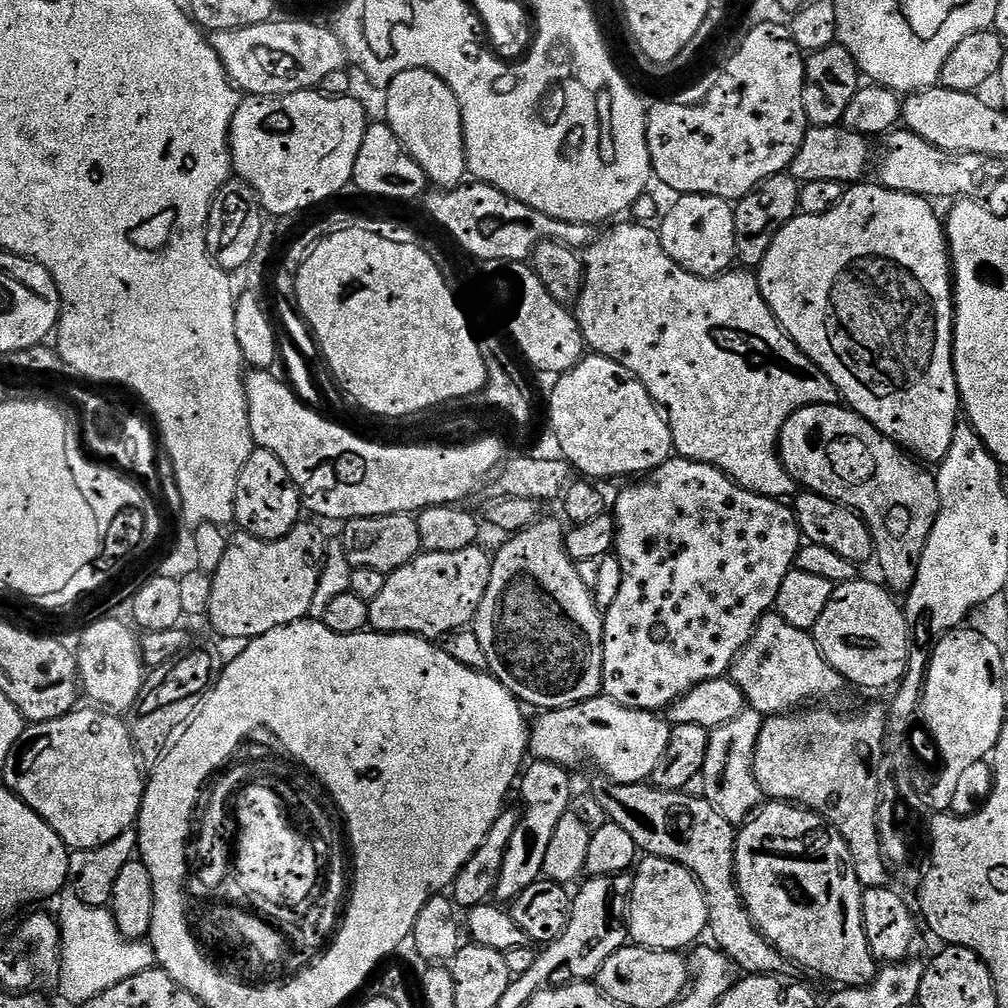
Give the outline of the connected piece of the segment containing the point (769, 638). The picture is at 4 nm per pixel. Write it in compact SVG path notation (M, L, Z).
M775 614L764 616L758 622L750 642L746 642L736 655L730 678L744 691L747 707L765 718L779 716L787 708L799 709L807 705L804 704L807 700L816 700L846 688L844 677L826 662L811 631L790 626L790 622Z

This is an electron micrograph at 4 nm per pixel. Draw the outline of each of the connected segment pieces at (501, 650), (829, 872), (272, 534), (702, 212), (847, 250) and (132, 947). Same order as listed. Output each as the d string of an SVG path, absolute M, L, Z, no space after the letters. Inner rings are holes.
M537 518L530 527L509 535L505 539L508 541L492 556L490 586L486 586L482 606L478 606L478 614L474 621L474 631L478 634L478 642L482 642L482 648L486 650L491 675L497 680L506 681L517 700L525 705L533 704L536 710L569 708L571 704L580 704L583 700L592 700L595 696L601 695L604 687L604 617L602 610L596 605L593 589L586 582L582 582L576 569L577 561L573 560L572 555L564 547L565 535L565 525L560 525L556 520L543 520L543 518Z
M768 802L763 805L739 829L736 837L736 887L740 890L740 897L744 899L752 921L758 926L758 930L771 944L776 947L787 961L801 964L810 972L821 972L828 980L833 980L836 986L846 988L861 988L870 982L874 982L878 971L878 961L873 956L866 930L864 929L864 919L862 918L862 898L864 888L860 883L856 867L852 861L852 852L848 849L848 844L844 841L844 836L837 828L833 828L827 823L823 816L818 812L811 812L808 808L801 808L799 804L789 804L787 802Z
M256 448L246 462L242 474L238 478L238 490L236 491L236 515L235 523L243 531L251 536L257 536L263 540L277 540L286 534L295 524L301 523L302 501L300 491L295 482L290 478L286 466L270 450Z
M681 195L677 200L680 201L669 212L667 209L663 213L658 224L660 241L666 254L695 276L723 276L736 260L733 205L717 196Z
M860 182L849 187L844 197L838 202L838 206L834 206L834 210L817 216L797 214L777 234L758 269L762 298L766 298L770 310L775 314L776 320L783 326L788 337L823 370L826 378L830 378L830 382L834 382L834 386L840 392L843 403L847 407L857 412L862 418L866 418L883 436L889 436L895 444L899 444L913 457L924 462L929 462L928 460L939 462L946 458L950 450L950 442L954 442L957 423L962 416L960 391L952 361L954 277L948 250L948 233L941 217L940 220L936 217L935 210L928 205L931 203L925 197L890 190L878 182L864 183Z
M71 890L65 891L59 900L60 992L70 1003L83 1006L90 998L98 998L98 994L110 990L110 986L118 986L118 982L126 982L126 978L134 978L134 974L157 967L151 944L127 940L108 908L90 906Z

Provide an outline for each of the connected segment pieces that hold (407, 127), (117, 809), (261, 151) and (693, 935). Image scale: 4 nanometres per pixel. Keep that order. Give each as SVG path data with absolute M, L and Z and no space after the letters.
M415 68L402 70L402 74L395 76L388 84L386 95L386 122L394 134L398 134L398 142L402 142L414 162L422 166L429 181L440 190L459 188L465 183L468 159L464 153L462 110L458 106L458 98L454 98L454 90L450 90L438 74Z
M87 707L41 724L29 723L2 774L3 783L13 794L25 800L56 831L68 849L78 852L114 842L118 834L129 831L139 821L146 783L146 768L144 772L145 765L136 749L131 727L111 711Z
M309 90L307 92L295 92L285 96L248 96L241 99L238 110L234 114L232 124L228 128L228 146L232 154L232 167L235 175L239 179L245 180L247 184L256 191L256 197L260 199L260 206L269 217L272 216L292 216L295 212L300 212L303 208L308 208L311 204L320 204L323 200L328 200L331 196L336 196L344 187L352 184L352 171L354 162L358 158L358 150L362 150L362 138L366 134L370 117L364 113L364 108L355 100L355 95L344 96L324 95L320 90Z
M645 855L635 865L632 876L632 899L628 905L631 943L641 948L680 952L684 948L691 949L697 943L695 940L707 932L708 903L698 881L673 860Z

